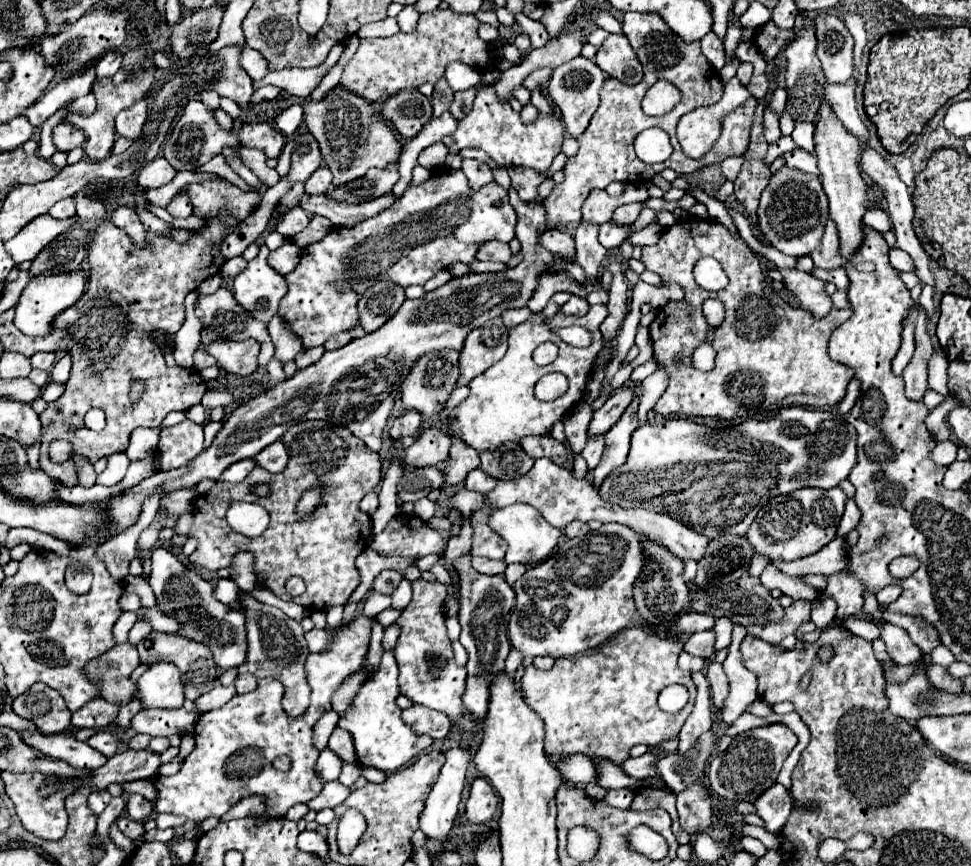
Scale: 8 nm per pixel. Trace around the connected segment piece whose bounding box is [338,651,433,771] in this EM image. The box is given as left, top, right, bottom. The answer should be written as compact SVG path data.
M388 651L382 657L380 669L374 675L370 675L370 679L356 693L352 707L340 715L338 727L352 733L358 761L364 767L376 767L380 771L394 771L394 769L406 765L412 757L420 755L433 743L432 737L414 735L414 731L400 719L402 711L394 703L394 699L400 695L396 679L398 679L396 659L394 659L392 651Z

